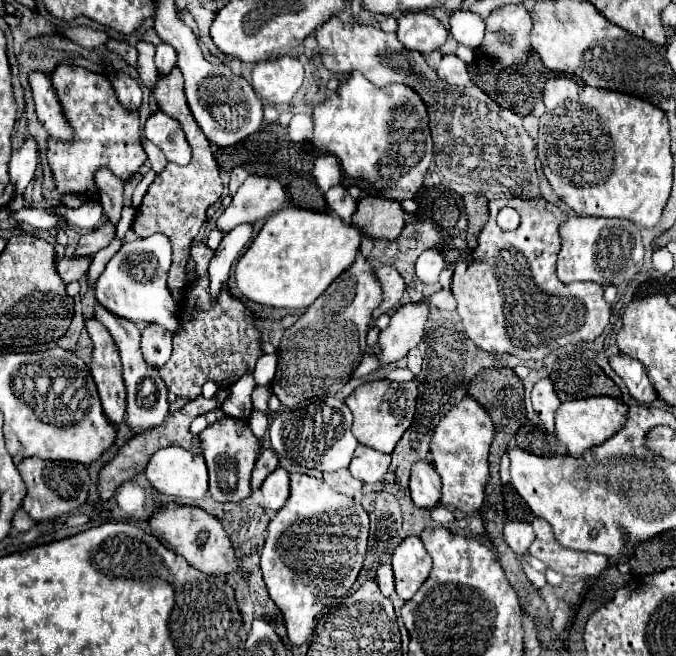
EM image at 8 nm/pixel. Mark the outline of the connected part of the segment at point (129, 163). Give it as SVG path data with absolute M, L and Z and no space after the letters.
M73 64L57 66L51 74L51 80L57 88L57 96L61 98L63 112L75 128L73 142L49 142L47 160L59 192L85 194L85 180L91 180L99 168L109 168L121 180L127 180L131 174L135 174L147 160L147 154L139 142L139 114L121 106L109 80L103 74Z

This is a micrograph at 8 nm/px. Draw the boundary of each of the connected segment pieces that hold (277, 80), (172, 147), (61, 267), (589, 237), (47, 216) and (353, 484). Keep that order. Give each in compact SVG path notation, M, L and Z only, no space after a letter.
M281 56L275 60L257 62L251 74L253 90L259 98L271 104L289 102L301 88L305 68L295 56Z
M157 112L147 120L145 136L163 150L163 154L169 162L175 162L181 166L189 164L191 148L185 140L185 134L177 120L169 118L163 112Z
M65 256L57 260L57 272L63 278L65 284L79 280L91 266L91 258L75 258L75 256Z
M569 216L561 228L561 238L563 244L557 260L557 276L561 282L599 282L603 286L617 286L629 282L643 266L643 242L633 222Z
M21 208L17 212L9 212L9 220L17 222L17 224L29 224L33 228L41 228L41 230L49 230L57 224L57 218L49 212L49 208Z
M341 469L335 472L323 473L323 480L336 492L354 497L358 490L362 489L363 483L353 478L348 469Z

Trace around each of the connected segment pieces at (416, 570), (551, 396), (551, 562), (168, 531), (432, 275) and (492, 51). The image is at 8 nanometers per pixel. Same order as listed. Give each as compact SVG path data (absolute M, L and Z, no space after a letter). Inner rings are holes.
M407 536L393 552L395 590L401 600L409 600L431 572L431 556L419 536Z
M543 378L533 386L531 402L533 402L535 414L541 418L547 434L551 438L555 438L555 412L557 412L561 402L559 402L559 398L555 394L555 388L553 388L549 378Z
M533 518L531 524L533 524L537 538L529 546L529 554L539 558L541 562L545 562L551 570L555 570L563 576L595 578L607 568L609 558L605 554L563 548L555 538L553 528L543 518Z
M169 502L165 508L161 508L151 518L149 532L153 536L157 536L169 550L177 552L193 568L197 568L197 570L201 570L205 574L233 574L233 572L237 572L235 550L231 546L231 540L229 540L227 532L223 530L223 524L215 516L207 514L201 508L191 508L191 506ZM201 532L207 534L207 542L205 544L199 542L199 534Z
M427 250L417 258L415 274L425 284L435 284L437 276L446 268L445 259L435 250Z
M523 4L503 6L485 20L485 38L481 52L499 60L503 66L523 64L529 56L531 16Z

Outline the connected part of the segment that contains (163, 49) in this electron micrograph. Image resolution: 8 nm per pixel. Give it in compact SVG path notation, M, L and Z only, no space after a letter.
M161 42L161 44L157 46L157 54L155 54L157 72L159 72L159 74L171 72L171 68L175 66L175 62L177 62L177 50L173 50L171 44Z

